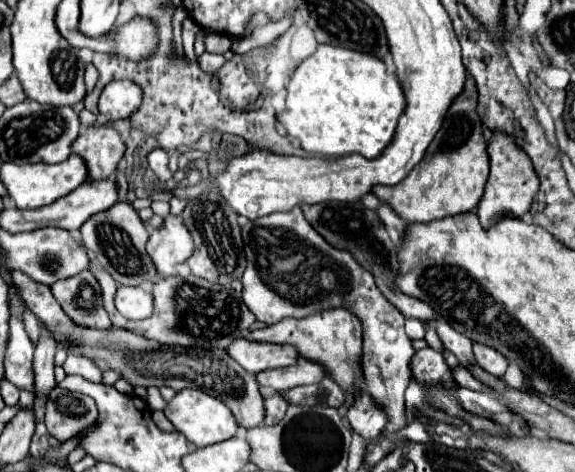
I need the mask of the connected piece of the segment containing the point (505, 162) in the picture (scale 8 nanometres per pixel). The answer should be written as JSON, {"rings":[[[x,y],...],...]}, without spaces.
{"rings":[[[493,133],[493,141],[489,145],[489,159],[491,159],[491,175],[485,185],[485,193],[477,205],[477,217],[481,225],[493,225],[501,217],[523,217],[529,213],[531,203],[539,191],[539,177],[531,167],[531,159],[511,143],[509,135]]]}

